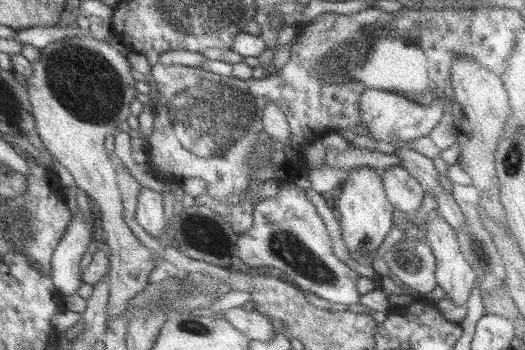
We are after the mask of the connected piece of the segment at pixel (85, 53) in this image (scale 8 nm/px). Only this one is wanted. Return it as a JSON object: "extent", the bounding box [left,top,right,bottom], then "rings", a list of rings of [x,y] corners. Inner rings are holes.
{"extent":[25,36,157,323],"rings":[[[73,36],[60,38],[39,49],[37,60],[30,62],[31,75],[26,79],[25,92],[31,106],[31,116],[35,122],[35,131],[50,154],[51,160],[56,160],[71,174],[79,192],[85,192],[99,210],[101,228],[105,234],[105,248],[108,254],[108,301],[106,308],[106,323],[119,317],[126,309],[129,298],[139,294],[146,286],[149,273],[155,267],[157,256],[143,246],[133,236],[129,227],[123,221],[123,206],[115,180],[116,168],[109,161],[108,154],[103,148],[103,139],[107,134],[117,132],[117,126],[129,116],[129,103],[135,99],[136,83],[133,80],[127,58],[111,48],[104,41],[93,39],[91,36]]]}

